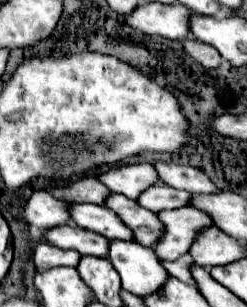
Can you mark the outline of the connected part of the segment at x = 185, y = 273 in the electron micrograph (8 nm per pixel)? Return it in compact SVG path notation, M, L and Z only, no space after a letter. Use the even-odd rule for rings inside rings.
M185 254L185 256L181 256L181 260L163 262L163 264L165 264L165 270L167 270L171 276L179 278L179 280L185 282L185 284L195 286L195 284L193 284L193 278L191 278L191 272L189 272L189 264L191 264L191 262L193 262L193 258L191 258L189 254Z

